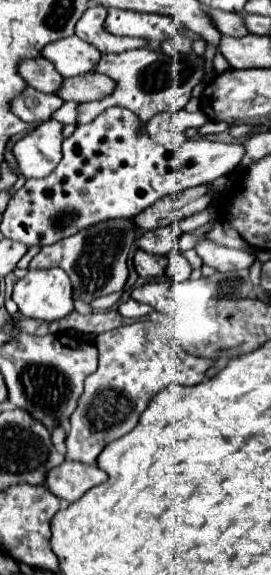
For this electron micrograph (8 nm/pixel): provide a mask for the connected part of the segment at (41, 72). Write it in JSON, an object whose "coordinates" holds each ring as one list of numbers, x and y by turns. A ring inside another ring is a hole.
{"coordinates":[[46,59,24,61,22,63,22,77,26,77,34,89,38,89,42,93,50,93,50,95,56,95,64,83,64,77]]}

